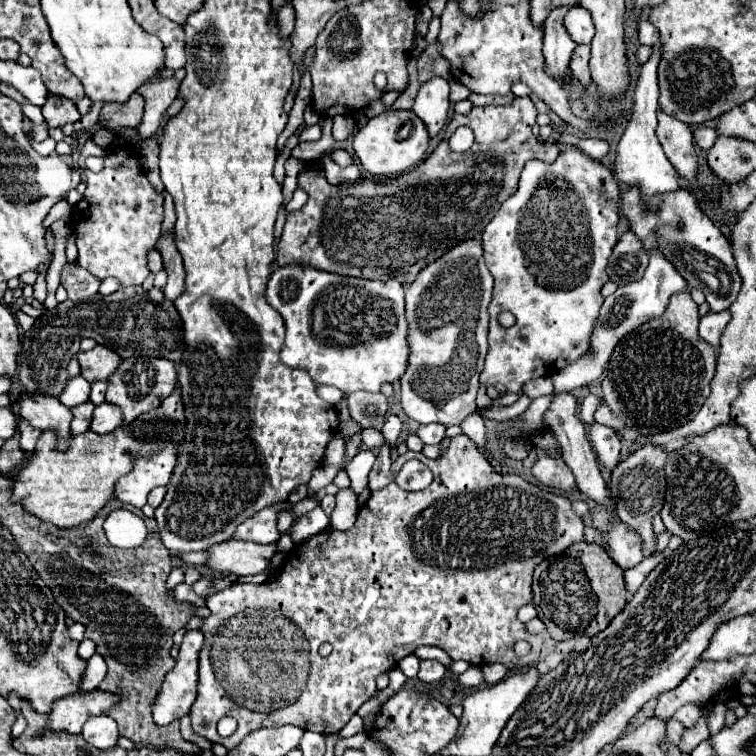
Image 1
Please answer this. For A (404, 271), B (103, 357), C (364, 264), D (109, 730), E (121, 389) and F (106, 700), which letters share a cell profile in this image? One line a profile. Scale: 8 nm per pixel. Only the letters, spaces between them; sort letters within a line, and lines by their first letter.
A C
B
D
E
F

